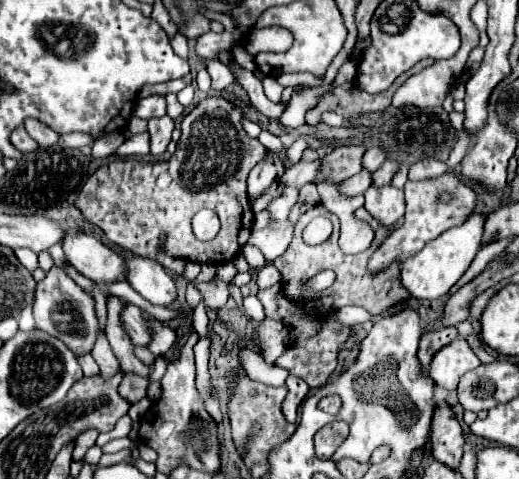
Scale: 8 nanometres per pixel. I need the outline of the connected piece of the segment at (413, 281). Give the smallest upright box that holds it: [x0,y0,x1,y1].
[401,211,487,299]

